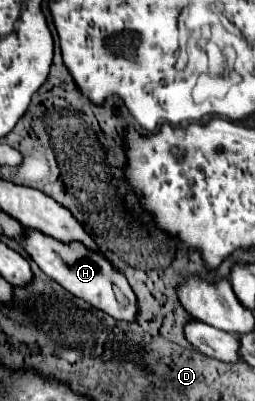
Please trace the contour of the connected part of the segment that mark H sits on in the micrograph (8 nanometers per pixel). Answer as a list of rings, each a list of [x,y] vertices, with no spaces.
[[[31,229],[27,233],[29,233],[29,237],[25,237],[27,241],[21,245],[31,255],[31,259],[43,269],[43,273],[47,277],[57,281],[71,295],[87,301],[91,307],[95,307],[99,311],[105,311],[107,315],[111,315],[117,321],[129,321],[129,323],[137,321],[137,313],[139,313],[137,297],[123,273],[117,273],[97,253],[89,253],[89,249],[81,249],[81,245],[65,245],[65,243],[53,241],[51,237],[45,237],[43,233],[37,233],[35,229]]]

